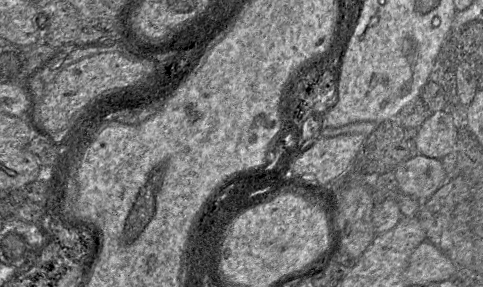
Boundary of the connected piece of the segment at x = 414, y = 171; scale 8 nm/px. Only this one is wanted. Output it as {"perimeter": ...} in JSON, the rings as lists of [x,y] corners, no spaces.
{"perimeter":[[[414,153],[395,170],[398,190],[423,202],[448,180],[441,159]]]}

